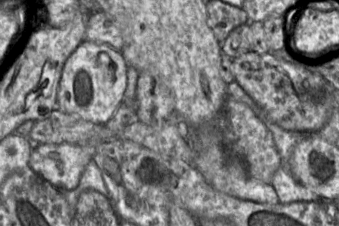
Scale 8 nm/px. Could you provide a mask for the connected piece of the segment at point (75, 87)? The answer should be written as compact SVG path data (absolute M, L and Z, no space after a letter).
M84 40L66 60L57 94L58 109L96 123L107 123L123 100L128 64L122 53L105 43Z

